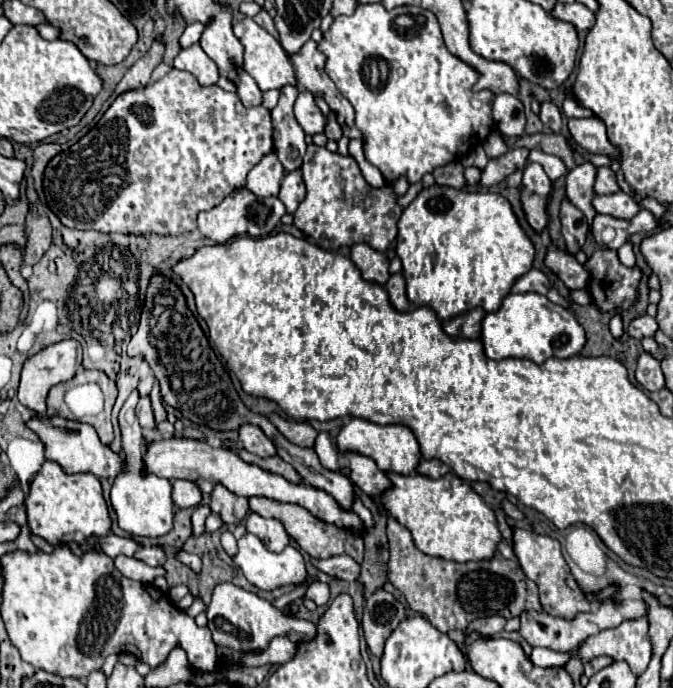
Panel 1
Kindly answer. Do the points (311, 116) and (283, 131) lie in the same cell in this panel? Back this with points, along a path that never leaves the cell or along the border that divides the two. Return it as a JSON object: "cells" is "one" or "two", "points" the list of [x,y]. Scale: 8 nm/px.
{"cells":"two","points":[[300,88],[298,97],[296,98],[293,107],[293,111],[294,116],[298,121],[298,124],[300,124],[302,130],[304,130],[306,134]]}

